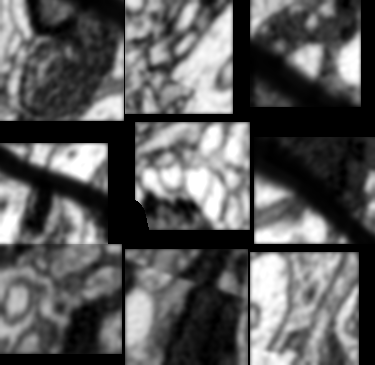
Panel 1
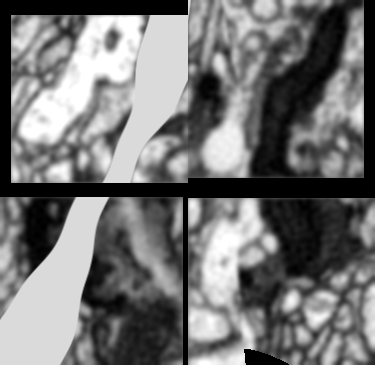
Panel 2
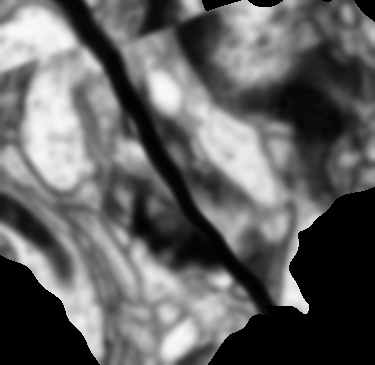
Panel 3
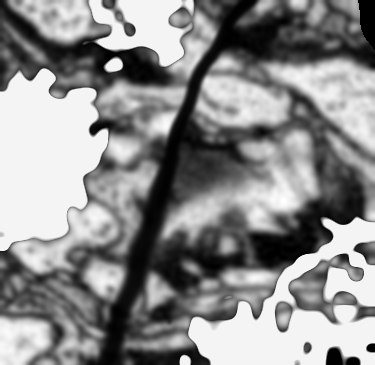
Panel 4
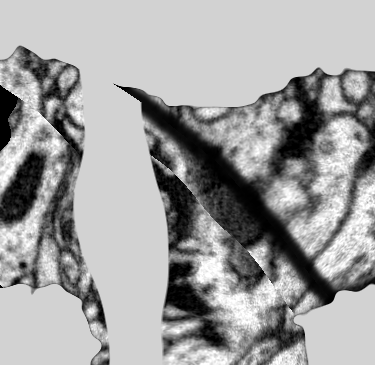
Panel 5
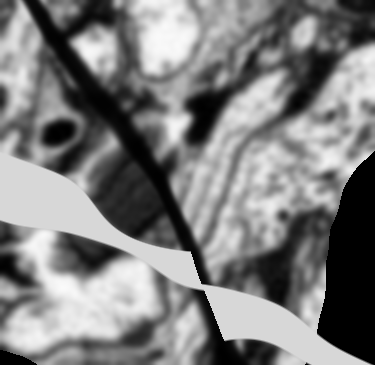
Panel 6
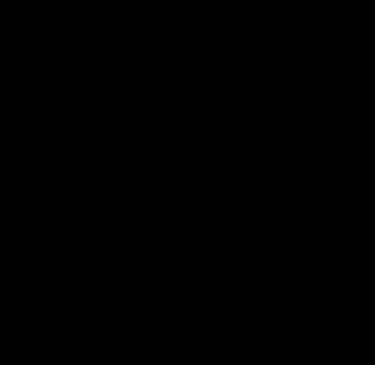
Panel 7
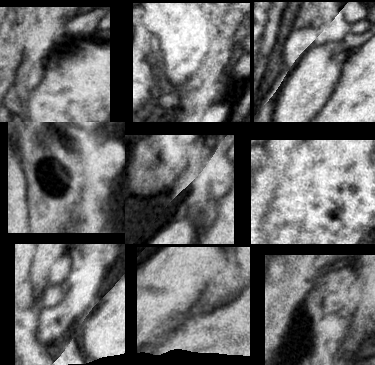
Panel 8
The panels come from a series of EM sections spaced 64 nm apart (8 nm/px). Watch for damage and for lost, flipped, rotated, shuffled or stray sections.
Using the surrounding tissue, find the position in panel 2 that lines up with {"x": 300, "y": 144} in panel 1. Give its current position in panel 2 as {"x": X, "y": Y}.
{"x": 269, "y": 170}

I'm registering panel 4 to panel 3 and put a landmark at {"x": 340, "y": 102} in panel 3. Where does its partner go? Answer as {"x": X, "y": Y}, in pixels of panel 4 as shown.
{"x": 249, "y": 19}

